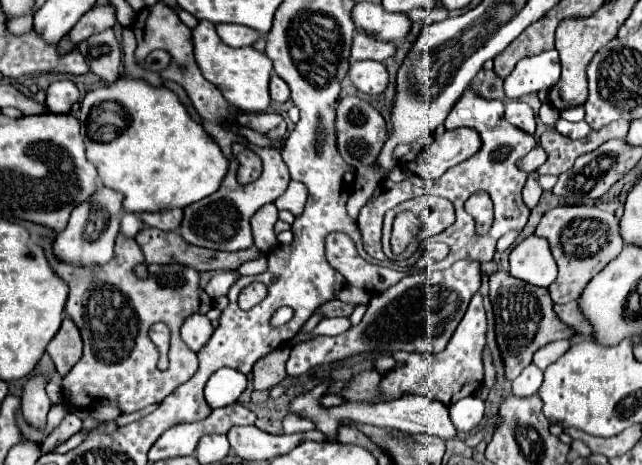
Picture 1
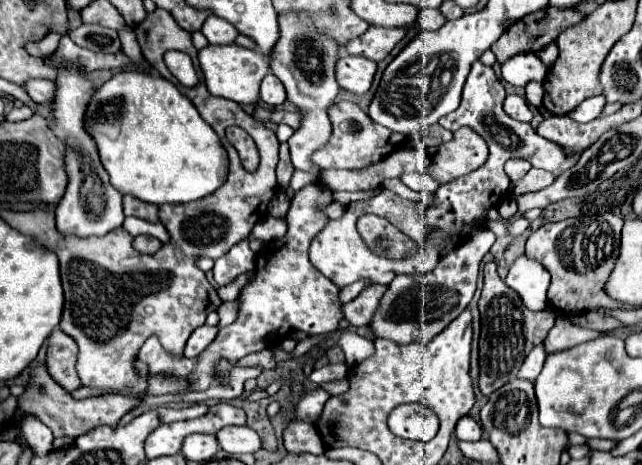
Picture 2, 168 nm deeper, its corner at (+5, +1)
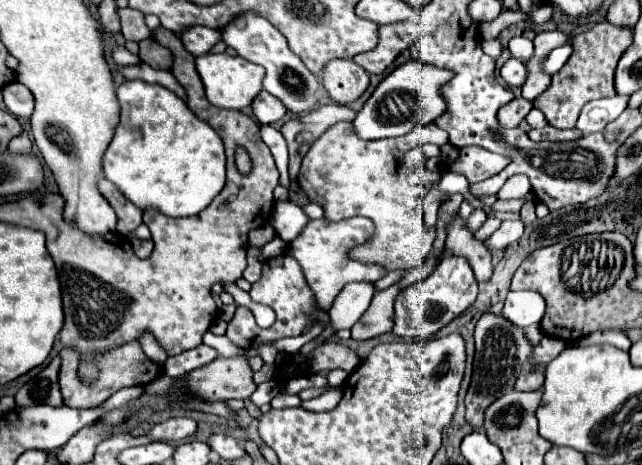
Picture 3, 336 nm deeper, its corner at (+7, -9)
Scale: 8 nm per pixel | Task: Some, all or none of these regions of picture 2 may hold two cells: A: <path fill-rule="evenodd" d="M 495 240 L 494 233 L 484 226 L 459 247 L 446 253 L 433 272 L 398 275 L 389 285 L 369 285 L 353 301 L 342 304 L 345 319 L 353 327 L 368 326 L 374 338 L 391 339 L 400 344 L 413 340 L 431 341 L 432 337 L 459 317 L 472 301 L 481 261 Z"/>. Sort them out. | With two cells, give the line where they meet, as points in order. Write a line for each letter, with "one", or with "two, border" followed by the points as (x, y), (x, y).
A: two, border (388, 285), (378, 305), (368, 325)

